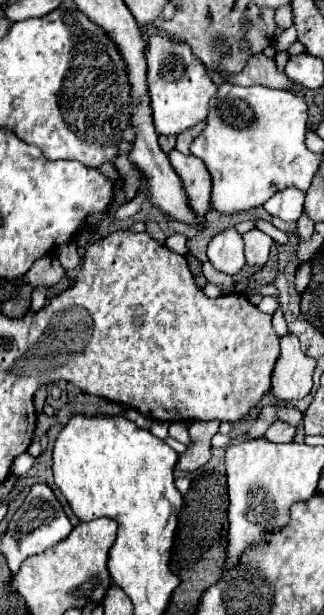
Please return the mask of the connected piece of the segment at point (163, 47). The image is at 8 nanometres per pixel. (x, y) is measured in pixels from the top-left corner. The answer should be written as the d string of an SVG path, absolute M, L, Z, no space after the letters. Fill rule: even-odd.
M150 36L146 46L146 60L148 60L148 94L150 94L150 106L154 110L154 126L158 134L180 134L200 122L206 120L208 112L208 100L216 94L216 84L206 72L206 66L192 54L190 46L180 40L172 40L166 36Z

